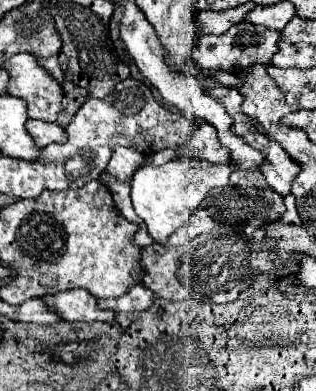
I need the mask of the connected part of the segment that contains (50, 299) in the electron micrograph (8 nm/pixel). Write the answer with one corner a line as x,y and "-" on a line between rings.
73,290
73,292
61,292
57,296
45,296
43,302
49,306
51,312
61,316
69,322
113,322
115,312
113,310
99,310
97,298
89,296
85,290

